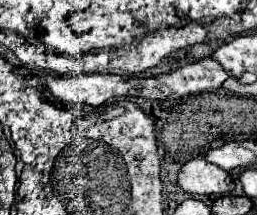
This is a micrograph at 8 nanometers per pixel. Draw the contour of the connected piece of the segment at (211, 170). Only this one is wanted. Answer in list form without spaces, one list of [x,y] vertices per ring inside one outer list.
[[[192,158],[180,168],[178,186],[188,194],[222,196],[222,194],[230,194],[234,190],[234,180],[232,180],[230,172],[226,172],[206,160]]]

